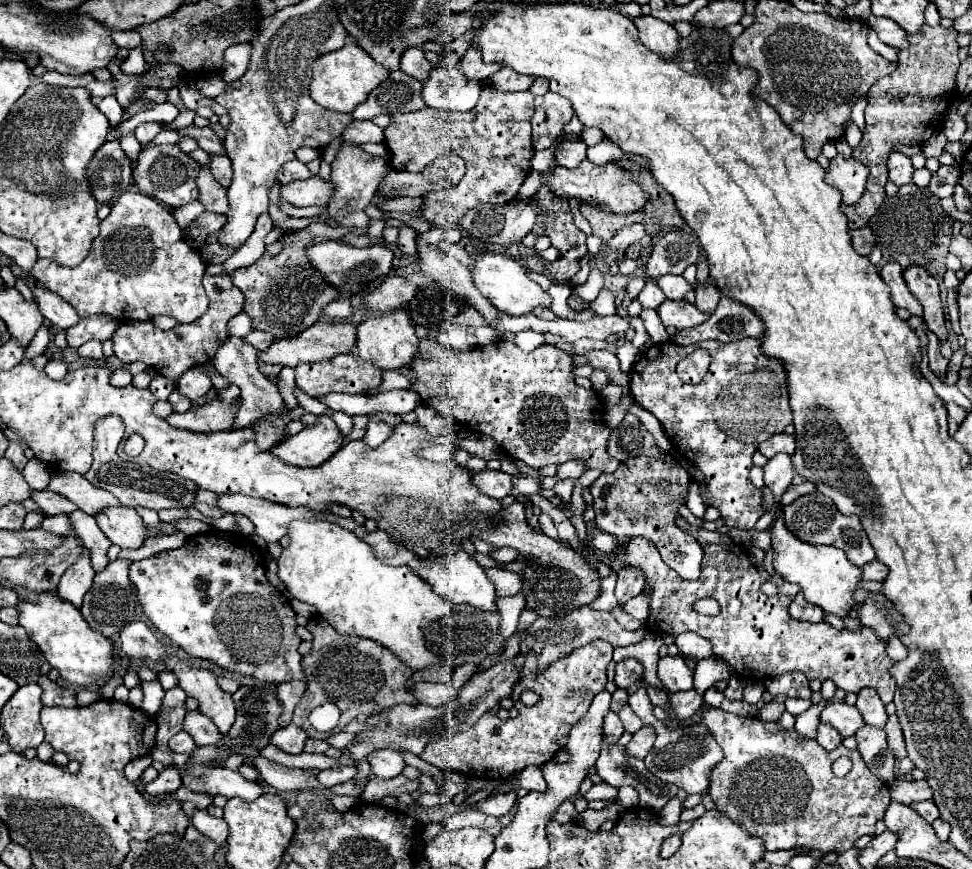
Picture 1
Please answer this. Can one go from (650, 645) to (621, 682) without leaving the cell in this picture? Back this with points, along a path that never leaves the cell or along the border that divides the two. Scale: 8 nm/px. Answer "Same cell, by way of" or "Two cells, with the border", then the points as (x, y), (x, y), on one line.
Two cells, with the border (616, 664), (618, 664), (618, 662), (621, 662), (622, 660), (630, 658), (639, 660), (643, 666), (642, 682)

